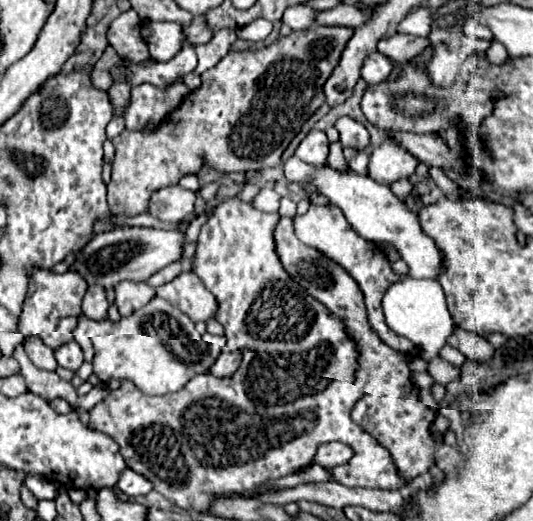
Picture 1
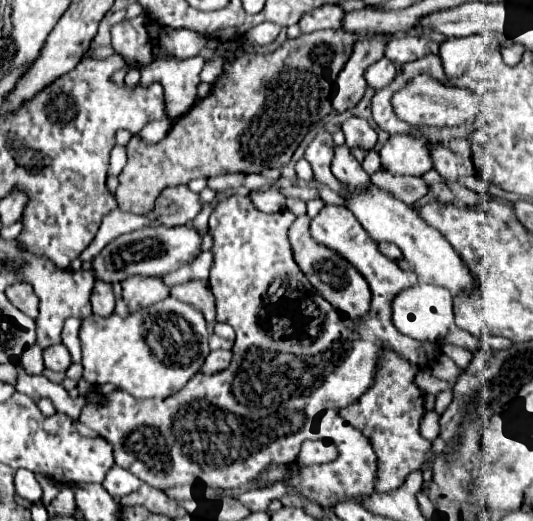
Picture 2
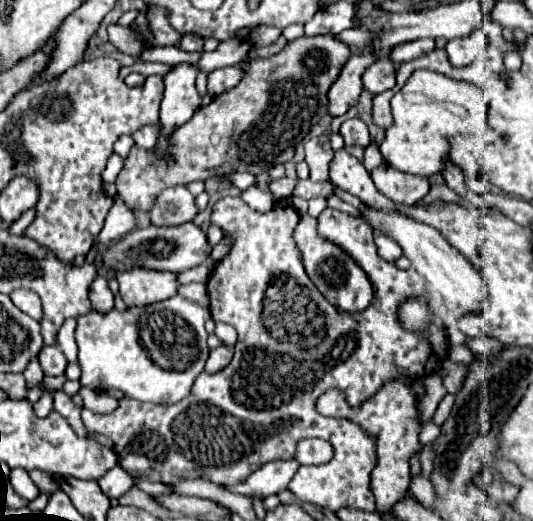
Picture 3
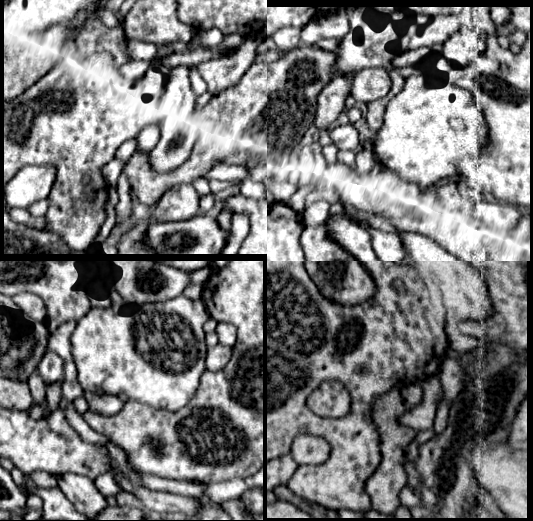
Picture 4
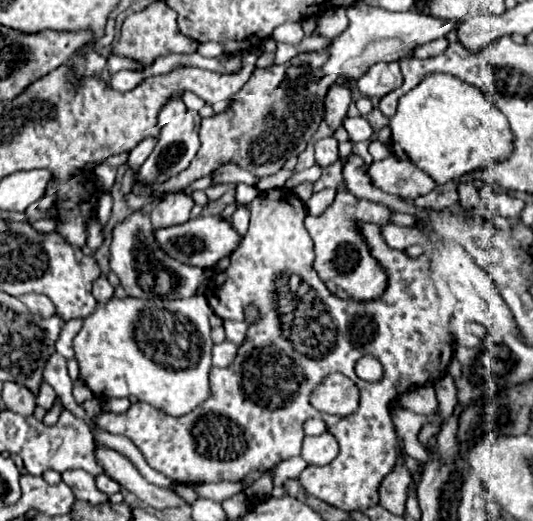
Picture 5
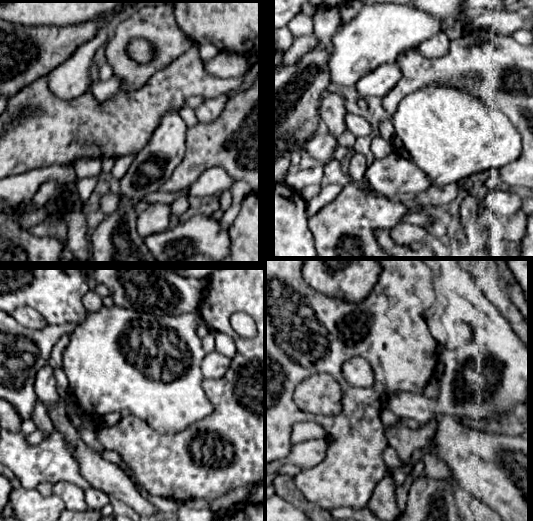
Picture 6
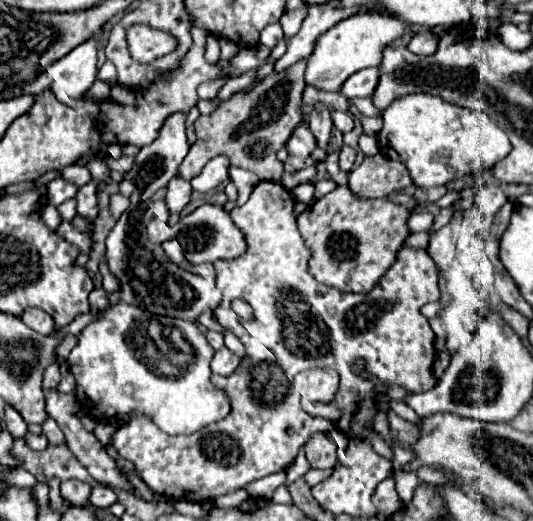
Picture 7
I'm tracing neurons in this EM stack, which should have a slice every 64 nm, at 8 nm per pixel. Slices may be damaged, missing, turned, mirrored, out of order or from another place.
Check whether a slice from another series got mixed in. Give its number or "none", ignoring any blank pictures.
none

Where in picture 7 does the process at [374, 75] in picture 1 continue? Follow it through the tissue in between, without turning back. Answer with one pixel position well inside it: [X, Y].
[362, 85]

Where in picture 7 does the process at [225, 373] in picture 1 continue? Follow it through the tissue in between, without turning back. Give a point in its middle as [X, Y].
[224, 363]

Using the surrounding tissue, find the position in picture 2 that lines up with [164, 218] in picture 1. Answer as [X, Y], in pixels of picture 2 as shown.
[173, 219]

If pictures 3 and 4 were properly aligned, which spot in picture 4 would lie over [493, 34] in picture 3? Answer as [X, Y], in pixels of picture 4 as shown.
[486, 39]

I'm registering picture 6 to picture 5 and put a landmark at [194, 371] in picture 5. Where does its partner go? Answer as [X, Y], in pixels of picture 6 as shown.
[184, 383]

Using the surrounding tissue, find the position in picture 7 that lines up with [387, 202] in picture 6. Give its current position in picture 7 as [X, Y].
[375, 201]

